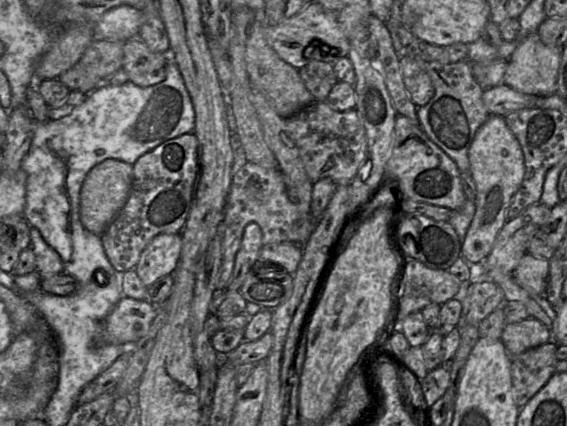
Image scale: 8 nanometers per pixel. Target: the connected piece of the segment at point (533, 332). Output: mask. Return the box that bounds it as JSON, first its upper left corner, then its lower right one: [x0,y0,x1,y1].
[501,318,551,357]

